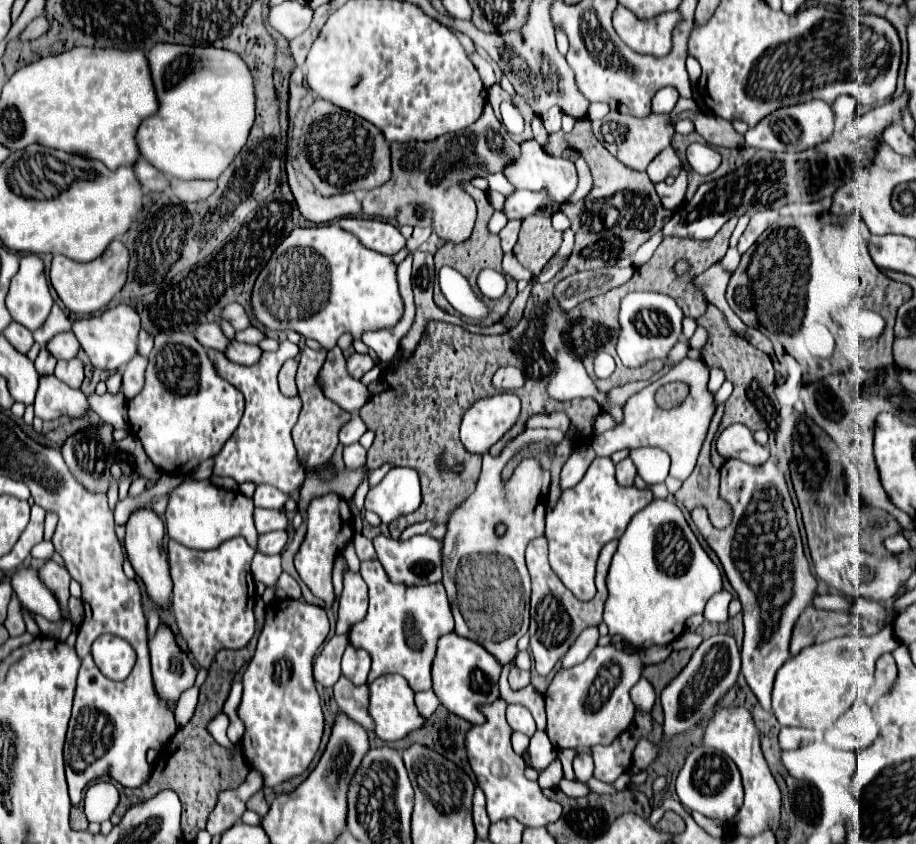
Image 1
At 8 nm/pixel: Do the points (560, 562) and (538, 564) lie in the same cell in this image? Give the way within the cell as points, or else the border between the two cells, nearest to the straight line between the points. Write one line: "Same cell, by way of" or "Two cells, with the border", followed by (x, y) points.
Two cells, with the border (544, 535), (548, 542), (548, 559), (551, 568), (561, 579), (561, 582), (573, 593), (573, 596), (577, 600), (586, 602), (592, 600), (596, 594)

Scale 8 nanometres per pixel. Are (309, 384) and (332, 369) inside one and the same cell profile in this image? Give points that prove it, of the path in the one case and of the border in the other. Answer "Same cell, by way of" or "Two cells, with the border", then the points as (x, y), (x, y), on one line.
Two cells, with the border (328, 351), (322, 371), (320, 371), (319, 382), (322, 384), (327, 398), (343, 407), (347, 412), (352, 413)

